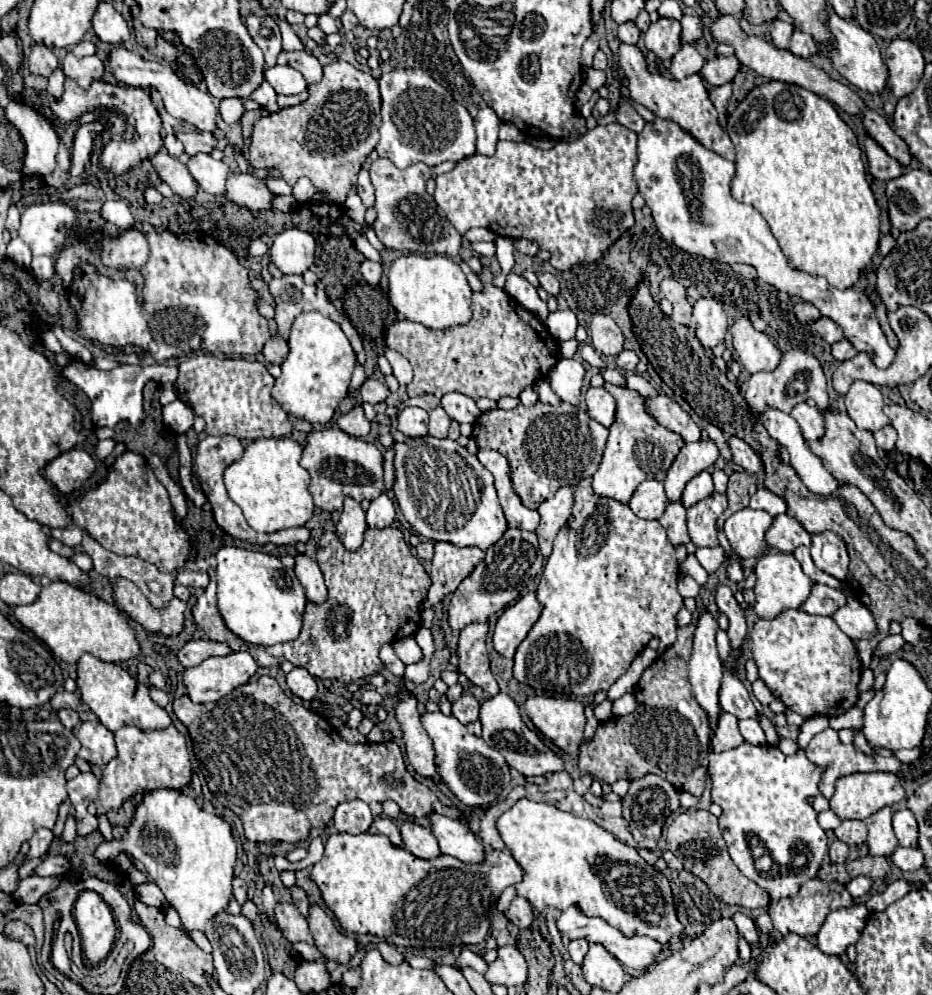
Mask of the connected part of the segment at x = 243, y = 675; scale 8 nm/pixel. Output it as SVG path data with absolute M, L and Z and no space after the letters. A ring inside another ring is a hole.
M230 652L228 656L214 656L184 672L188 696L196 704L218 702L234 688L250 680L258 664L248 652Z

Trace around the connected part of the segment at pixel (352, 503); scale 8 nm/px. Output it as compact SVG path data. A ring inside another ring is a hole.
M352 498L344 500L344 510L342 510L340 520L336 524L336 534L342 542L342 546L350 552L358 550L362 546L364 532L366 532L364 510L360 508L360 504L356 504L356 500L352 500Z

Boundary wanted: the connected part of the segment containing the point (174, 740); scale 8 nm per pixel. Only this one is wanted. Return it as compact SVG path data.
M124 726L114 732L114 738L118 746L118 756L102 771L95 800L97 815L122 808L122 804L136 794L146 794L156 788L184 790L190 784L192 764L188 758L186 740L174 726L156 732L144 732L132 726Z

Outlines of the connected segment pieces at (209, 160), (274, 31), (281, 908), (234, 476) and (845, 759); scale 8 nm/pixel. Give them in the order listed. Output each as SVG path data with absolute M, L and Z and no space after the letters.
M194 154L188 158L186 162L192 178L198 182L198 186L204 190L204 192L210 192L210 194L224 194L224 180L230 172L230 168L220 162L220 160L214 160L210 154Z
M248 16L246 18L246 28L252 36L252 40L262 48L264 52L264 70L272 68L276 64L278 54L282 52L282 38L280 30L274 20L270 18L258 18L258 16Z
M292 902L276 904L276 924L286 940L314 944L314 938L308 930L308 922L300 916L300 912L296 910L296 906Z
M258 438L252 440L240 460L224 470L224 484L232 502L236 502L248 524L256 532L278 532L284 528L304 526L312 514L312 494L308 492L308 472L300 468L300 444L290 438Z
M826 728L822 730L820 734L816 734L810 744L806 746L806 752L808 752L808 758L820 766L824 766L824 776L820 780L820 792L830 798L832 792L834 792L834 782L844 776L844 774L854 774L854 772L892 772L896 776L900 776L900 760L898 758L884 758L884 756L864 756L860 754L852 744L842 744L838 740L838 732L832 730L832 728Z

